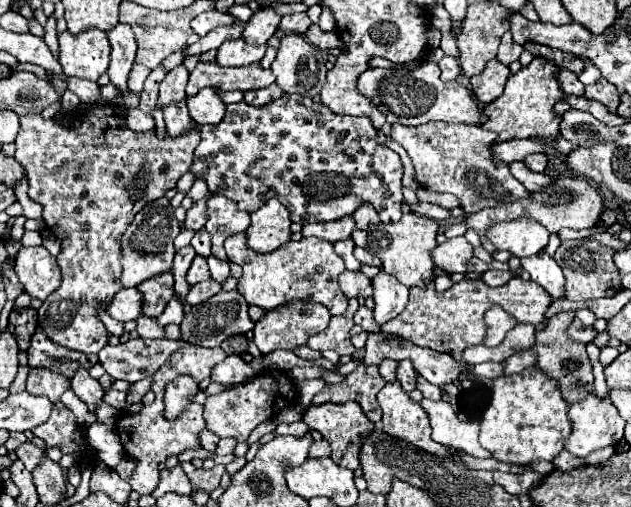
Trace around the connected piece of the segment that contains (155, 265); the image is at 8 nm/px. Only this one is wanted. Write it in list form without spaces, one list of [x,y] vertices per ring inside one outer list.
[[[165,196],[147,204],[147,208],[143,208],[143,212],[137,212],[137,216],[127,226],[127,232],[123,234],[123,240],[121,240],[123,272],[121,272],[119,284],[123,288],[135,288],[137,284],[141,284],[149,278],[171,270],[171,262],[175,256],[173,240],[177,234],[179,234],[179,222]]]

